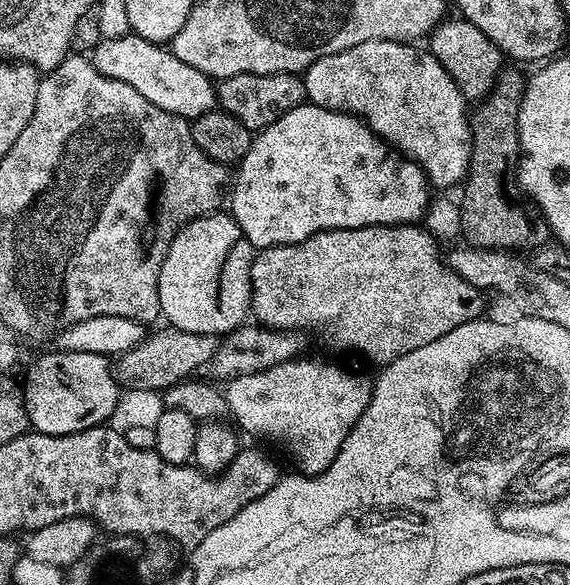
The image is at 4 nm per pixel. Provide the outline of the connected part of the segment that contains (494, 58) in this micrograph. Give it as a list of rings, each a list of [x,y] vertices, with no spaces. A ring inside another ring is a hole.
[[[460,16],[446,17],[436,26],[427,39],[427,50],[439,64],[445,66],[458,85],[459,92],[469,104],[476,104],[489,95],[491,88],[497,83],[498,74],[503,69],[503,55],[500,48],[486,34],[479,32],[475,24]]]

